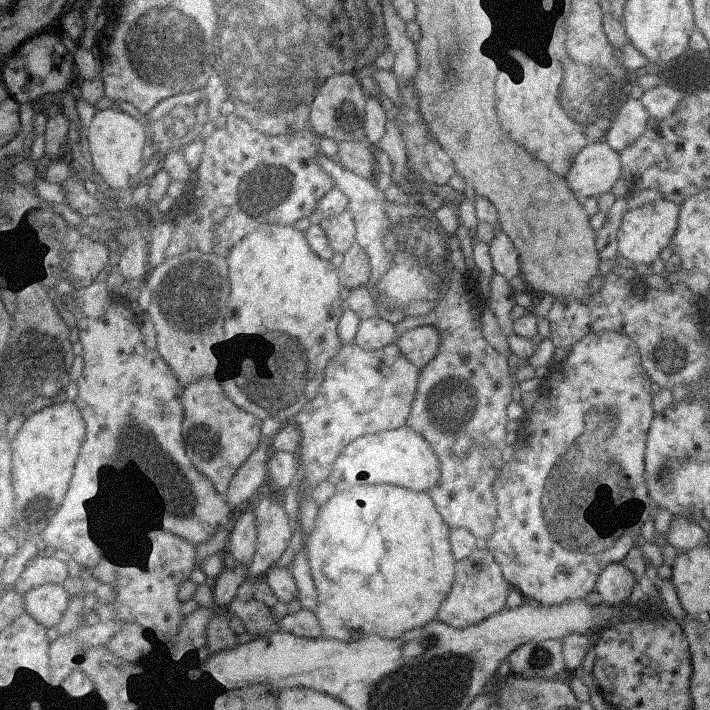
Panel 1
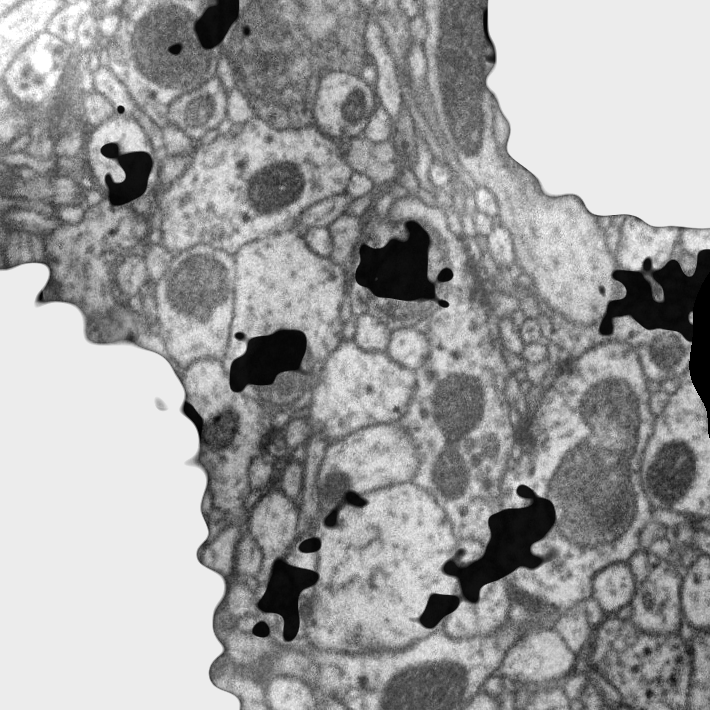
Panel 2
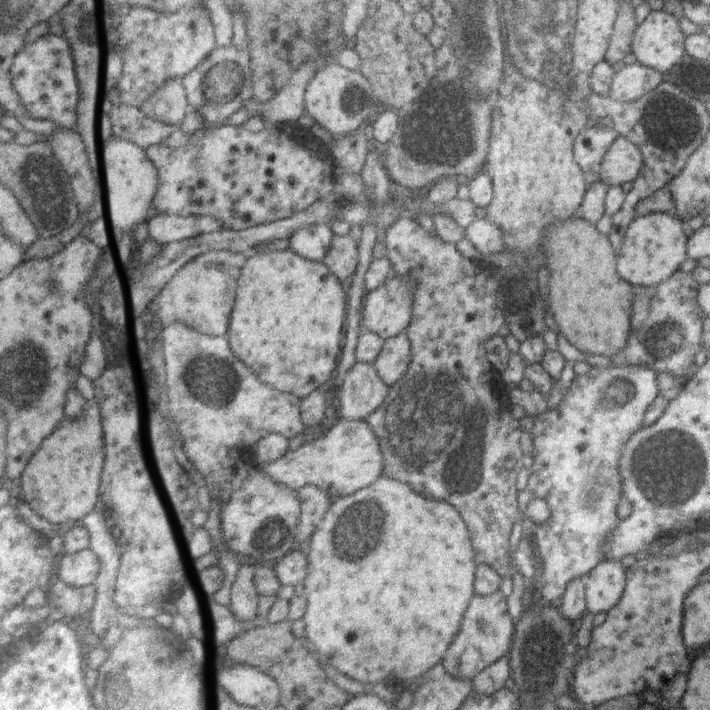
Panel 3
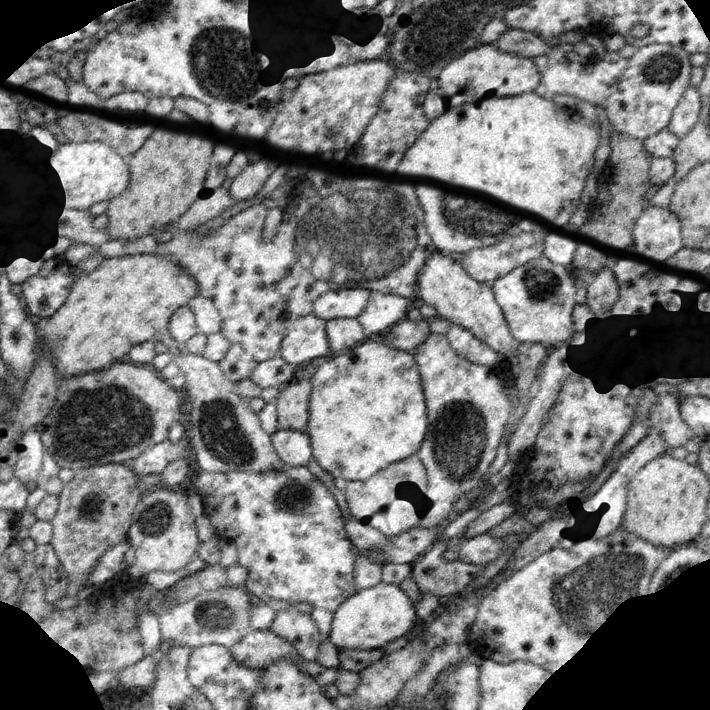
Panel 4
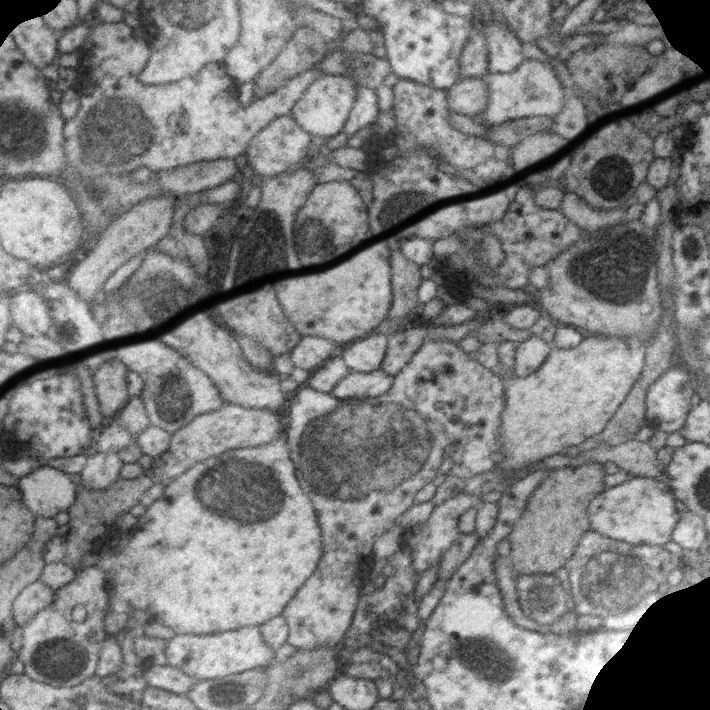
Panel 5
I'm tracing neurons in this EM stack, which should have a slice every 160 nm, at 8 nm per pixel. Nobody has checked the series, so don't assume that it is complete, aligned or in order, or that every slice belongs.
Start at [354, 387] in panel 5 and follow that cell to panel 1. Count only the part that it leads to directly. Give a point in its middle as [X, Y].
[421, 345]

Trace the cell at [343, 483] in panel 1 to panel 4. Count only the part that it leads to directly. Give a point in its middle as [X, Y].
[443, 281]

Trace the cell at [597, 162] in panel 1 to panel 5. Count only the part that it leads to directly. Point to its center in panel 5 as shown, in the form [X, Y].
[705, 423]

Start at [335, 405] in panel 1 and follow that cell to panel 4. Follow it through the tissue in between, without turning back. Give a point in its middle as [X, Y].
[383, 309]

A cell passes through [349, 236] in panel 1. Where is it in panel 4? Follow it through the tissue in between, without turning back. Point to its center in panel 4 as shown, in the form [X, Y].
[293, 411]

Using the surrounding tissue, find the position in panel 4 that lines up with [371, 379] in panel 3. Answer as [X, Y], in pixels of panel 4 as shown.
[363, 311]

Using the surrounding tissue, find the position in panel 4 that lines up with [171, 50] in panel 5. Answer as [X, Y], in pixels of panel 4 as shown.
[531, 671]

